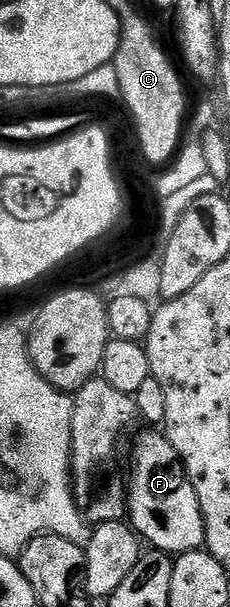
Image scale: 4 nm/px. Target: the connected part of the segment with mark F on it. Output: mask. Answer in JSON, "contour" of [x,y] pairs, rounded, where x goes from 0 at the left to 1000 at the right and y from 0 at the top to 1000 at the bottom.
{"contour":[[[630,708],[630,710],[648,710],[648,712],[604,713],[596,718],[596,727],[587,727],[578,731],[578,784],[570,778],[570,789],[557,792],[557,797],[552,797],[552,809],[561,812],[561,829],[552,832],[557,862],[570,865],[578,875],[591,876],[596,881],[613,885],[617,891],[626,891],[635,898],[661,900],[687,909],[726,909],[739,913],[783,913],[791,909],[848,909],[848,908],[887,904],[891,903],[891,862],[883,860],[883,847],[874,845],[874,835],[865,834],[865,820],[848,814],[848,801],[830,801],[830,794],[822,792],[817,784],[809,784],[804,781],[804,761],[800,758],[791,758],[787,750],[778,750],[770,743],[761,741],[761,735],[743,735],[743,728],[735,727],[735,723],[722,722],[713,710],[700,710],[700,708]]]}

